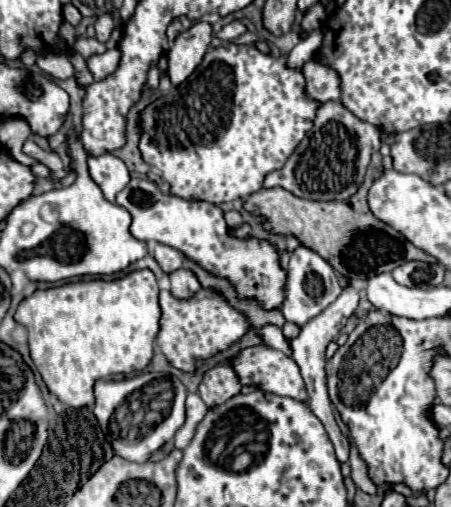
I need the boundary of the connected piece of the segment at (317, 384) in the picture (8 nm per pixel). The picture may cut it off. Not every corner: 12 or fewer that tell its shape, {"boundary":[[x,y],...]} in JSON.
{"boundary":[[346,287],[290,339],[310,411],[322,421],[340,463],[348,461],[326,393],[326,347],[358,305]]}

